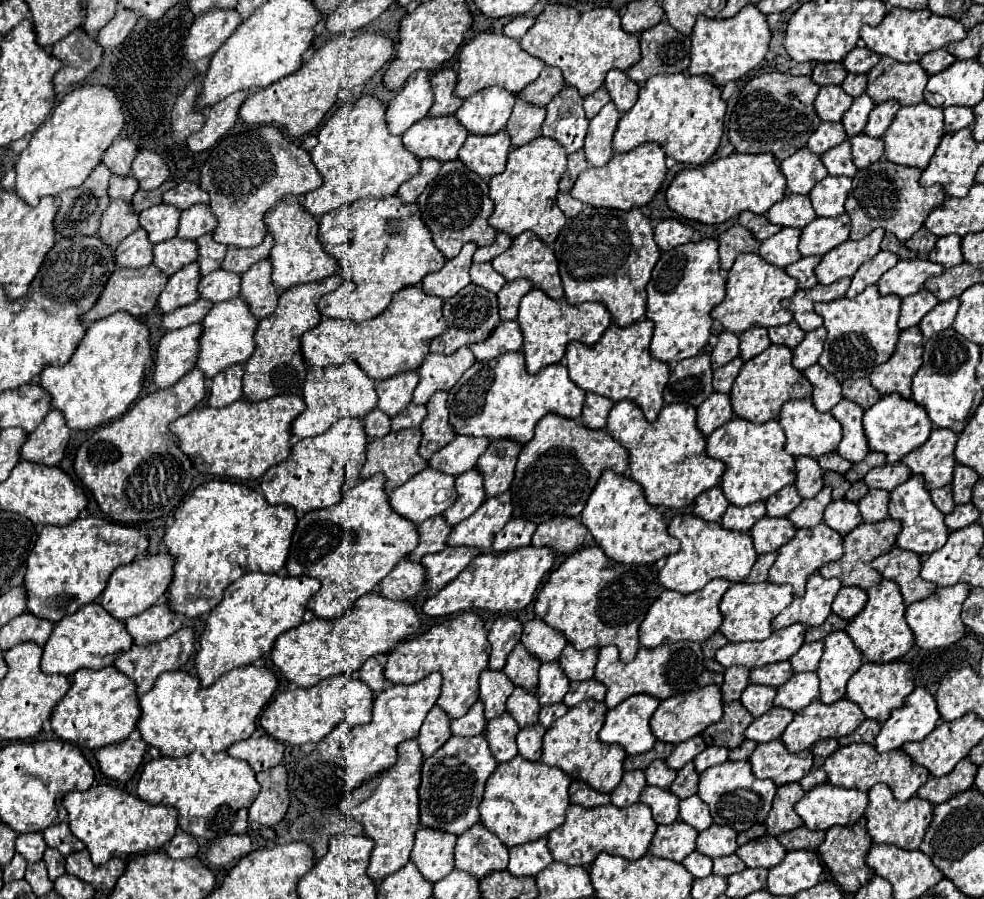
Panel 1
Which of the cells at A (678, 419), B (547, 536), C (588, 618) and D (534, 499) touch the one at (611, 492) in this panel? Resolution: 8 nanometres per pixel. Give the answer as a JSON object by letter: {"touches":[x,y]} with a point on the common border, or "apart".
{"A":{"touches":[643,490]},"B":{"touches":[584,525]},"C":{"touches":[617,561]},"D":{"touches":[596,484]}}

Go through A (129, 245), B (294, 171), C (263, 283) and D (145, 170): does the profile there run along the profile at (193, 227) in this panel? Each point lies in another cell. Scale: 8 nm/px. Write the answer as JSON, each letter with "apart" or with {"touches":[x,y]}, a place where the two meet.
{"A":"apart","B":{"touches":[214,215]},"C":"apart","D":"apart"}

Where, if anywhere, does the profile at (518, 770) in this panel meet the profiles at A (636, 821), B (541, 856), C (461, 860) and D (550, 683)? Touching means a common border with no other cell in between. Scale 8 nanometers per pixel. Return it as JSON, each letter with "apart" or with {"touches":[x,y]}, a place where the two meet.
{"A":{"touches":[562,822]},"B":{"touches":[527,841]},"C":{"touches":[494,834]},"D":"apart"}

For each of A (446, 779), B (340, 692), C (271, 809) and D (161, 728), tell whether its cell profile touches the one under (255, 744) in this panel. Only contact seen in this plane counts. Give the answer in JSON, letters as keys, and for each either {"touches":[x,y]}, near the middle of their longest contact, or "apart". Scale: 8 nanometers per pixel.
{"A":"apart","B":{"touches":[275,738]},"C":{"touches":[270,768]},"D":{"touches":[240,740]}}

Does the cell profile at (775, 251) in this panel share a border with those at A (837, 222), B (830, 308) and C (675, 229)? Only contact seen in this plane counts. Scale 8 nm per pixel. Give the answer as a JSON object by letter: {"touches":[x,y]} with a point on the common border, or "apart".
{"A":{"touches":[798,243]},"B":"apart","C":"apart"}

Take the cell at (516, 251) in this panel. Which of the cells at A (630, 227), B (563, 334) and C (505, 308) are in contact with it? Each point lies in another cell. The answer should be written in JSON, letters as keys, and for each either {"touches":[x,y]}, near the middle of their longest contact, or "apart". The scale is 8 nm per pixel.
{"A":{"touches":[558,271]},"B":{"touches":[547,295]},"C":{"touches":[520,278]}}

